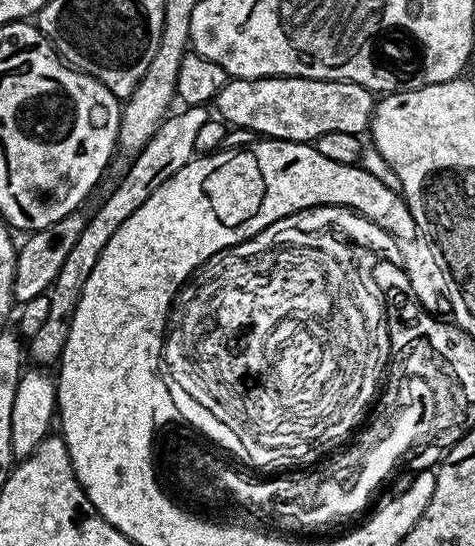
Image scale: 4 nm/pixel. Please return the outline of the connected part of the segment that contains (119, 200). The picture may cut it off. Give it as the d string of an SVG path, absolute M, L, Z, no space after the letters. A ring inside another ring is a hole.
M208 106L185 107L180 110L166 114L155 129L151 141L147 141L144 149L128 164L129 168L126 169L125 176L114 185L113 192L94 209L93 216L90 214L86 218L83 233L79 233L79 238L63 261L63 269L59 269L59 277L55 277L52 287L47 292L51 301L47 321L39 328L39 333L28 336L27 355L37 362L34 364L56 364L60 360L63 349L67 345L67 333L71 329L73 314L79 305L79 297L83 293L83 285L87 285L87 277L91 277L91 269L95 269L95 261L99 261L103 249L107 249L107 241L115 237L119 225L123 225L123 221L127 221L127 217L131 217L131 213L135 213L135 209L139 209L139 205L143 205L143 201L147 201L147 197L151 197L151 193L155 193L155 189L159 189L163 181L179 173L179 169L183 169L183 165L187 165L190 159L194 158L195 137L199 129L207 125L211 111Z

